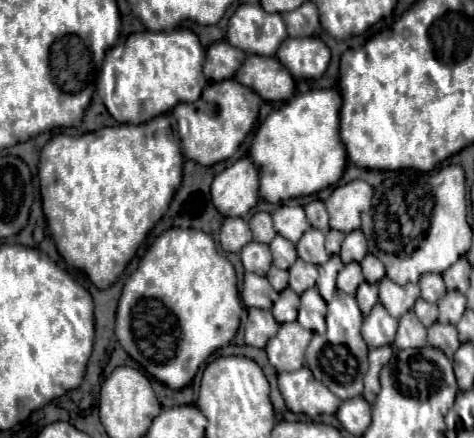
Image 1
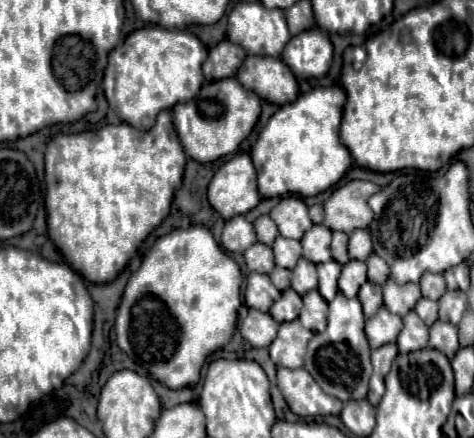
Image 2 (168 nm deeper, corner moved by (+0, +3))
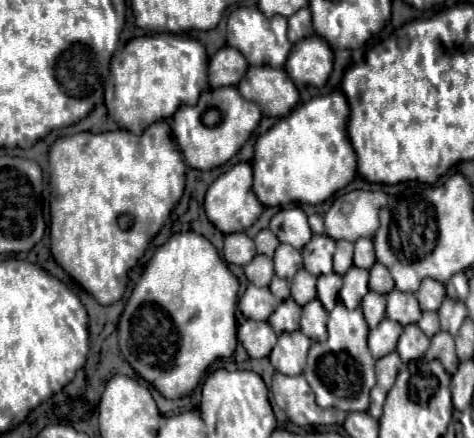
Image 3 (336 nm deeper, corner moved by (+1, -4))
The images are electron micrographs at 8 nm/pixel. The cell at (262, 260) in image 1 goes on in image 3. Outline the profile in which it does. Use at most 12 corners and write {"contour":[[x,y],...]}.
{"contour":[[257,254],[247,266],[245,276],[251,284],[267,286],[273,260]]}

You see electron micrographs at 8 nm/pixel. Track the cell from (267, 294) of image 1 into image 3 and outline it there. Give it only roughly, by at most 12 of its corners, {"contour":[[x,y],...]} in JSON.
{"contour":[[249,284],[239,298],[244,319],[267,320],[277,308],[269,288]]}

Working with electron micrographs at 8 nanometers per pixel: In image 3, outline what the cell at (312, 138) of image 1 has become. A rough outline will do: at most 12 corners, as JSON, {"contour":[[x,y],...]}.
{"contour":[[343,92],[261,134],[265,206],[321,204],[357,172]]}

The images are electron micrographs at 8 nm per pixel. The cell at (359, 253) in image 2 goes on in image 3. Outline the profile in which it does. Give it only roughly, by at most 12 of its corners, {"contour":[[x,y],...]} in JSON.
{"contour":[[371,238],[355,242],[353,264],[371,268],[375,264],[375,250]]}

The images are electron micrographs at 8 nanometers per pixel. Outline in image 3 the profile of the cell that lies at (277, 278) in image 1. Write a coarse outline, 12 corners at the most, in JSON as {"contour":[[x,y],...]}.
{"contour":[[279,276],[269,288],[277,300],[289,298],[289,282]]}

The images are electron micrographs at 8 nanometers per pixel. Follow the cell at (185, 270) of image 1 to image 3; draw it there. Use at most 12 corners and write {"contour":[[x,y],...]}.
{"contour":[[205,236],[155,250],[117,326],[165,398],[235,352],[237,278]]}

